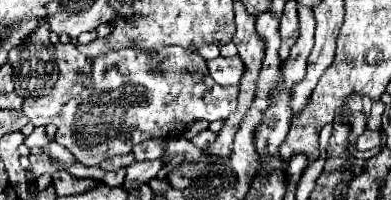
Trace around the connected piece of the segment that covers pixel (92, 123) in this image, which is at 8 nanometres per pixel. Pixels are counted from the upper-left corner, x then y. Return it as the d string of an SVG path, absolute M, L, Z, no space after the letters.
M73 43L55 45L59 79L51 91L43 97L27 97L23 113L33 125L57 125L55 141L67 147L81 163L97 165L97 155L121 155L129 153L133 145L149 139L169 139L183 135L191 121L225 121L237 109L237 87L217 85L199 53L181 47L165 47L159 53L139 53L137 49L109 51L99 57L87 57L77 51Z

